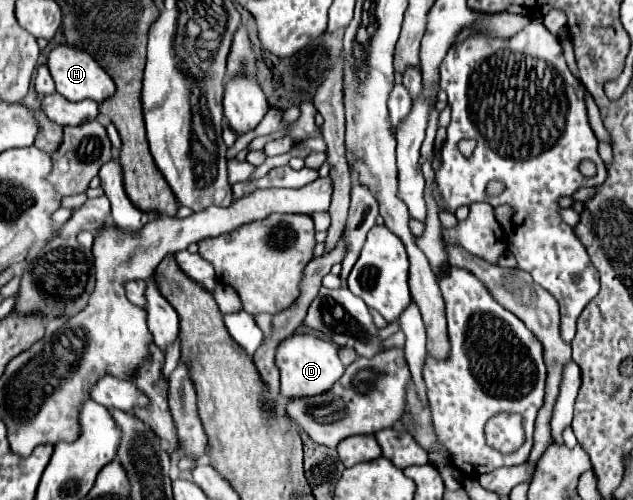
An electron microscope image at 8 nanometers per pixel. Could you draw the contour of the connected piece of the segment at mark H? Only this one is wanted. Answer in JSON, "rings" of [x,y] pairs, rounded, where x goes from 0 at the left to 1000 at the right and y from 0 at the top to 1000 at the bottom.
{"rings":[[[107,88],[88,92],[76,108],[76,136],[88,164],[88,184],[95,184],[111,204],[126,204],[133,196],[164,204],[167,196],[174,196],[183,184],[180,160],[171,152],[171,144],[148,120],[148,112],[142,112],[142,104],[136,104],[130,96],[117,96]]]}

